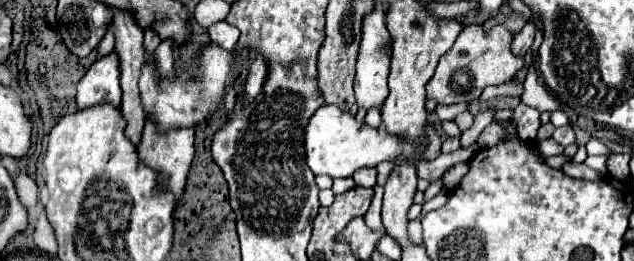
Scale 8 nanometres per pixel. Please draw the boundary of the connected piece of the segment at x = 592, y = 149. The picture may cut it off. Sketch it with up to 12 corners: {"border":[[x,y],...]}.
{"border":[[591,138],[587,142],[589,154],[611,156],[611,150],[599,140]]}

